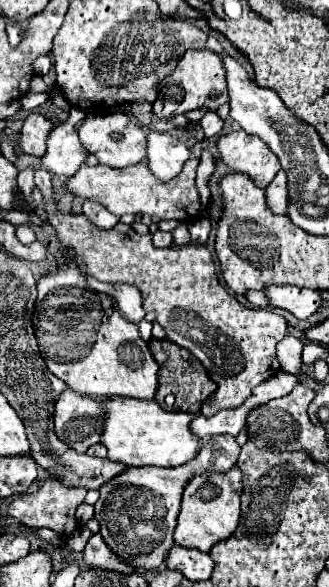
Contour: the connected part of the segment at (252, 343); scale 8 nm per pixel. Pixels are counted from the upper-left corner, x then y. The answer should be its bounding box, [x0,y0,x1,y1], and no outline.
[35,169,287,417]

